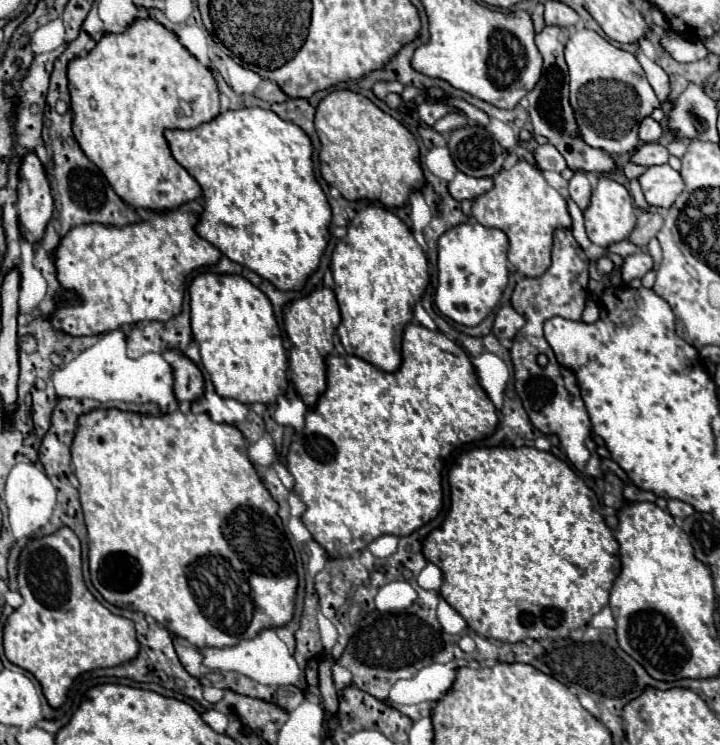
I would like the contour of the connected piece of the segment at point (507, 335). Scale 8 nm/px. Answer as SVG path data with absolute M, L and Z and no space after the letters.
M505 305L497 311L495 315L495 321L493 321L493 335L497 339L513 339L515 333L525 325L525 319L511 307L511 305Z

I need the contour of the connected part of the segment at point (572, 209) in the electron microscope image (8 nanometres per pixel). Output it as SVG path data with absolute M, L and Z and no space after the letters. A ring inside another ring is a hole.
M567 199L567 205L569 205L569 213L571 213L571 217L573 217L573 237L577 239L577 243L583 247L583 249L589 249L589 239L587 239L587 235L585 235L585 227L583 227L583 213L581 213L581 209L571 201L571 199Z

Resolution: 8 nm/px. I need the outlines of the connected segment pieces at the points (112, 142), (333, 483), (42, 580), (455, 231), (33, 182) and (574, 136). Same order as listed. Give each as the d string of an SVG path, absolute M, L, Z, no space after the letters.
M135 19L127 31L123 33L107 33L103 35L103 39L95 45L95 49L87 55L87 57L77 57L69 63L69 71L67 71L67 77L69 77L69 91L71 91L71 111L73 111L73 133L75 133L75 139L79 141L81 149L85 151L85 155L103 171L103 175L107 177L109 185L113 187L113 191L125 201L129 203L131 207L135 209L149 209L149 211L171 211L171 209L177 209L181 207L183 203L189 203L193 199L199 199L203 193L201 193L201 187L199 183L185 171L181 169L181 165L173 159L171 155L171 149L169 149L169 143L163 135L165 129L195 129L199 127L201 123L207 123L211 119L215 119L221 109L219 109L219 89L217 89L217 83L211 75L211 71L201 65L177 39L177 35L169 29L165 29L161 23L153 21L153 19Z
M409 323L405 327L405 335L403 335L403 363L401 363L401 369L395 371L395 373L385 373L385 371L381 371L381 369L377 369L377 367L373 367L373 365L369 365L363 359L357 359L353 355L347 355L347 357L331 355L327 359L327 389L319 397L317 405L307 411L305 431L295 433L293 443L289 447L289 457L287 457L287 469L295 477L293 491L307 505L307 509L303 513L305 527L311 531L313 539L317 539L317 543L321 543L329 551L331 557L351 555L355 551L363 551L373 539L377 539L381 535L387 535L387 533L397 535L397 537L411 535L415 529L419 529L421 525L435 519L437 513L443 507L441 469L443 469L445 459L449 459L453 453L457 453L467 443L481 441L481 439L487 439L489 435L493 435L497 423L499 423L497 409L495 409L493 401L487 397L485 389L477 381L471 357L455 341L451 341L447 335L443 335L441 331L431 331L427 327Z
M61 527L61 531L53 535L31 539L27 543L27 547L21 551L21 557L19 557L19 577L17 579L19 579L19 593L23 595L25 601L7 619L5 633L3 633L5 657L11 663L19 665L21 669L29 671L41 683L43 695L53 709L59 709L63 705L73 681L81 673L101 669L101 667L115 667L139 655L135 623L125 617L113 615L87 589L83 571L81 571L81 543L77 535L73 535L73 531L69 531L67 527Z
M477 221L461 223L445 231L439 239L439 261L437 261L437 291L435 305L439 311L461 325L479 325L499 303L503 289L509 281L507 271L507 249L509 239L499 229L483 227Z
M35 153L23 157L19 177L19 221L25 227L25 239L37 245L53 215L53 197L49 193L45 169Z
M547 25L541 33L535 35L535 43L543 55L543 75L537 81L537 85L527 93L533 135L543 135L565 157L567 167L571 171L597 173L597 175L613 173L617 169L615 159L607 151L589 147L583 141L583 135L579 133L573 109L569 105L569 67L567 67L565 57L563 57L563 49L565 49L567 39L569 39L569 31L565 27L553 27L553 25Z

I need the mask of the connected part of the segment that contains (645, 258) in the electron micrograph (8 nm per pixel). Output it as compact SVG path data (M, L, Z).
M635 253L635 255L629 255L623 259L623 285L629 285L631 279L635 277L643 277L647 271L653 269L653 259L649 253Z

